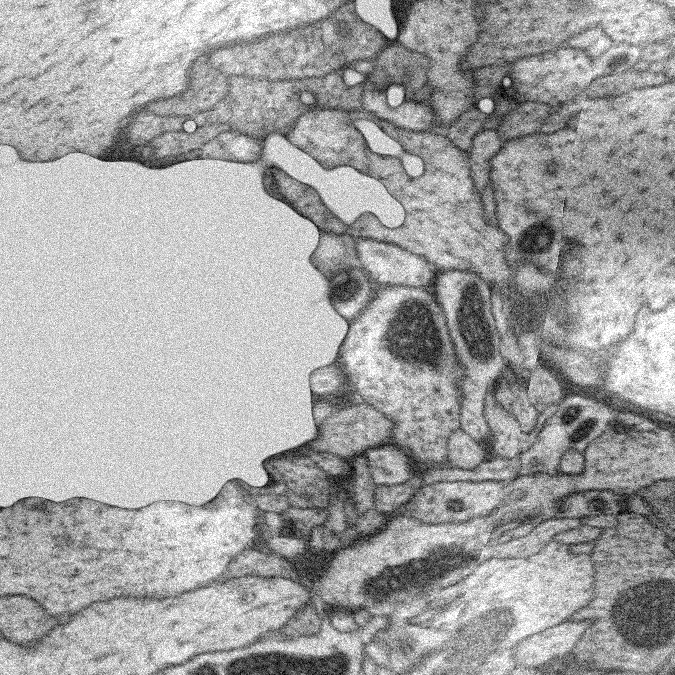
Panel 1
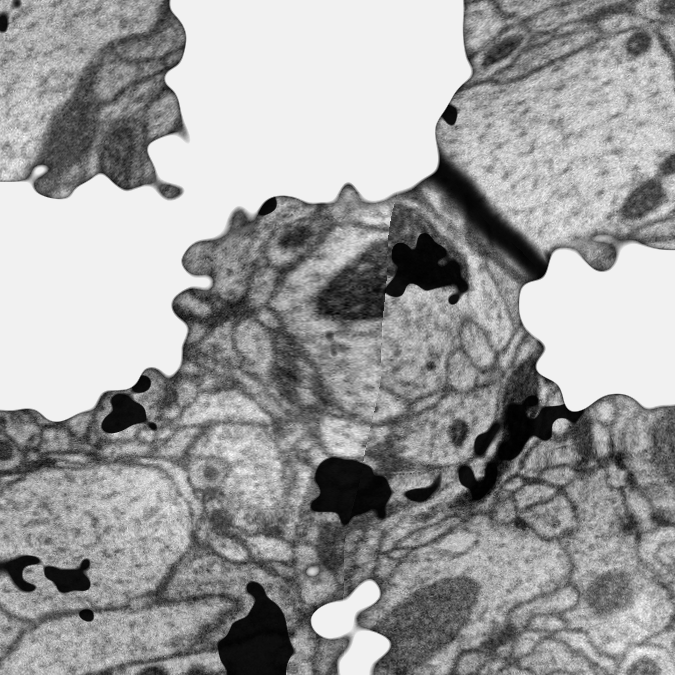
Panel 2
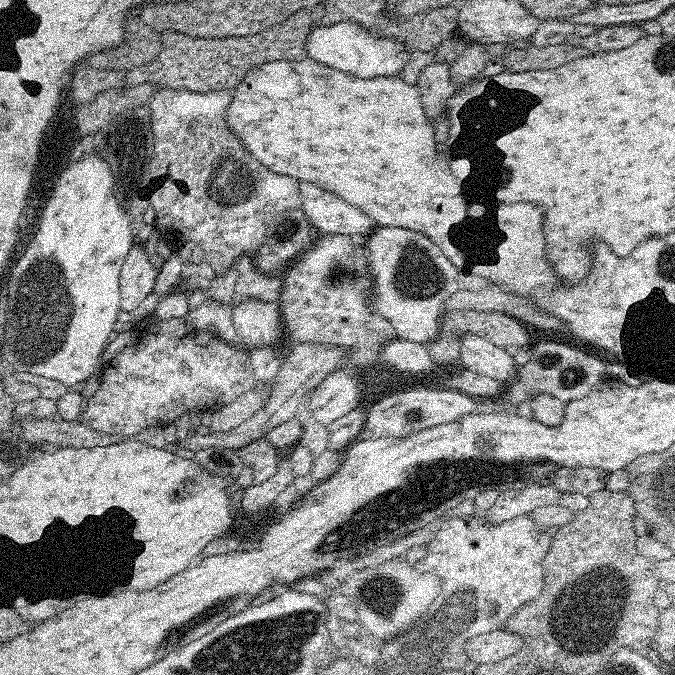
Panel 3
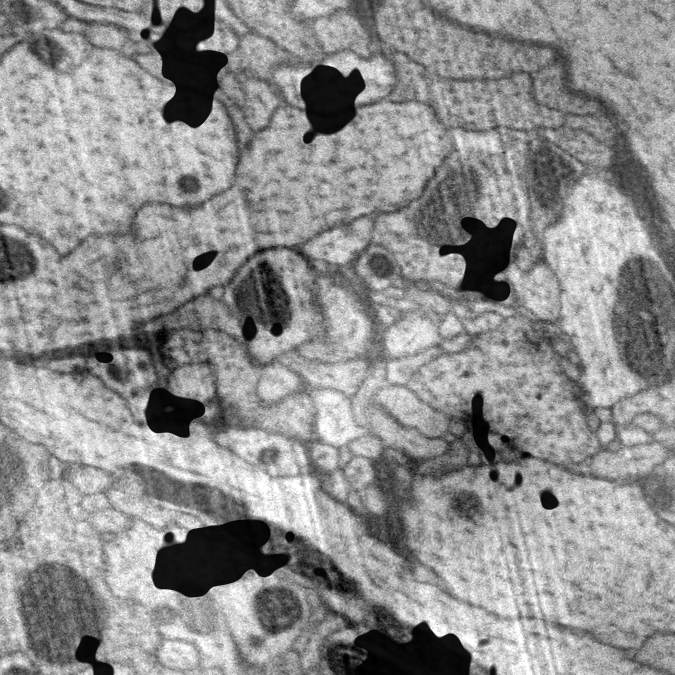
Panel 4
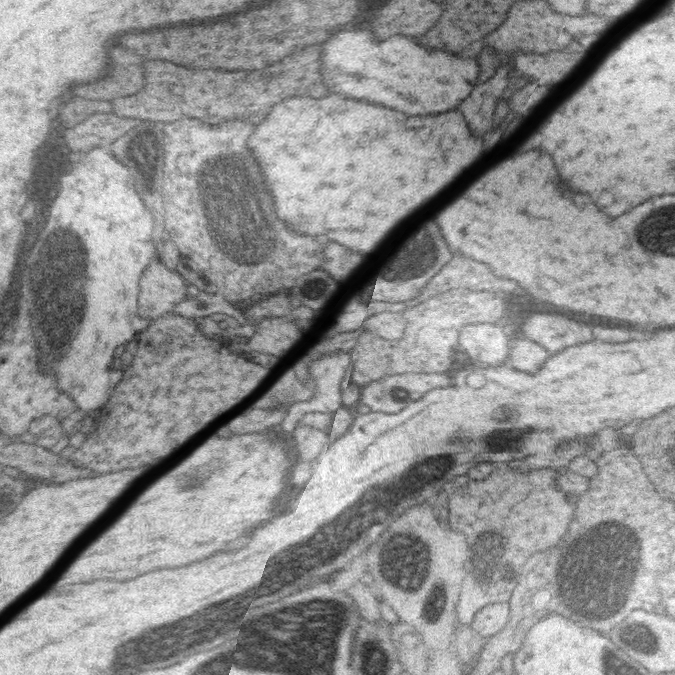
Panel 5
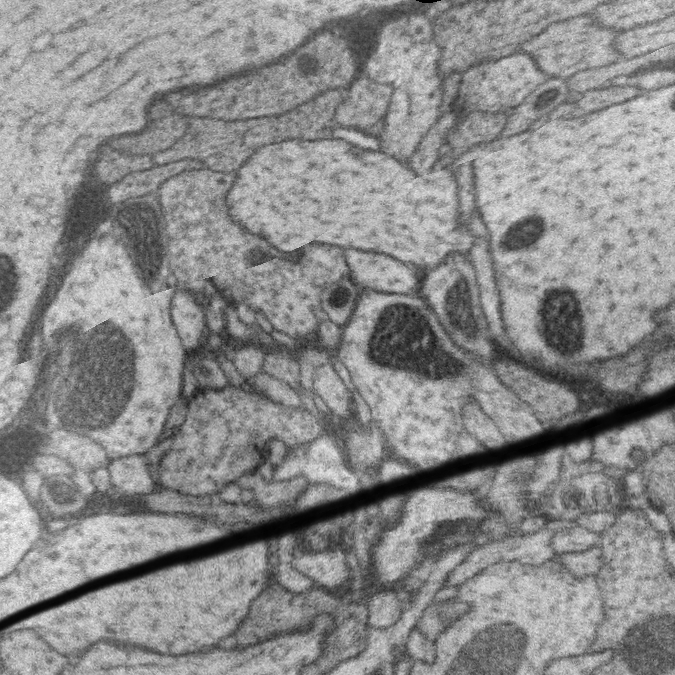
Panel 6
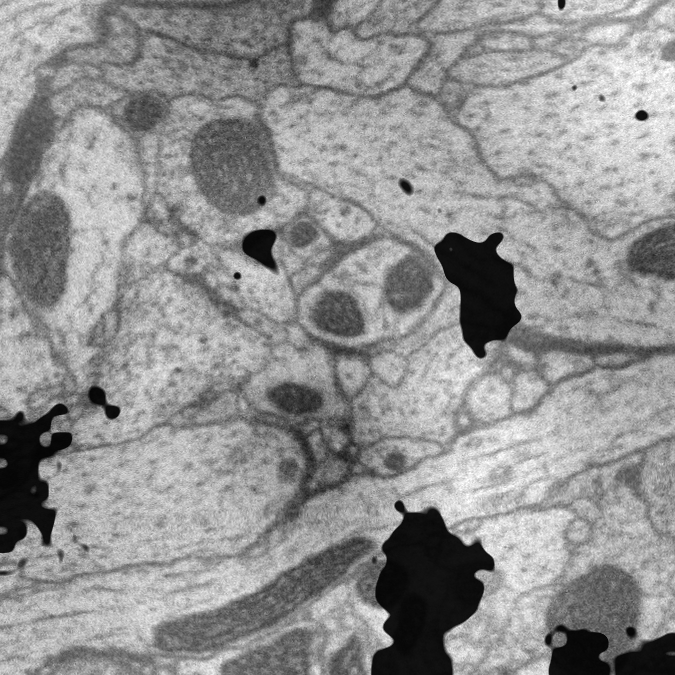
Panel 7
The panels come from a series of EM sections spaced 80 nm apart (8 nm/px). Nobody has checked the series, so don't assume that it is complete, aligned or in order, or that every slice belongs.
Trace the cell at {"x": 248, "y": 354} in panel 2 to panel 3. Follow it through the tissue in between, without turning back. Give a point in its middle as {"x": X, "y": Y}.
{"x": 255, "y": 322}

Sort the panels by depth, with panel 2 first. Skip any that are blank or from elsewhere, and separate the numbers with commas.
2, 6, 1, 3, 4, 5, 7

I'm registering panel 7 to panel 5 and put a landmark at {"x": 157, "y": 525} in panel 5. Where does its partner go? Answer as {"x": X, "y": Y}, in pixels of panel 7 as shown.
{"x": 190, "y": 520}

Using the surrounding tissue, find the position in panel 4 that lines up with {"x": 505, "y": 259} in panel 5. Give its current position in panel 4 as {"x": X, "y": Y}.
{"x": 172, "y": 298}

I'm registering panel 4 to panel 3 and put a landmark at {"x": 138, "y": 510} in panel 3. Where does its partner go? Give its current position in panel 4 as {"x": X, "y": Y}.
{"x": 524, "y": 536}

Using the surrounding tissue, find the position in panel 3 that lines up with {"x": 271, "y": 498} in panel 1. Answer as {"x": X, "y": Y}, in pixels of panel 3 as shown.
{"x": 228, "y": 484}

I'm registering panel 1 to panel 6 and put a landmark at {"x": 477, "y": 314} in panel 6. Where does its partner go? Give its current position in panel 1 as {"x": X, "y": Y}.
{"x": 485, "y": 322}

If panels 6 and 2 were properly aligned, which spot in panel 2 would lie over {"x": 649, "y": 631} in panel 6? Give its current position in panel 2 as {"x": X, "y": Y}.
{"x": 605, "y": 581}

